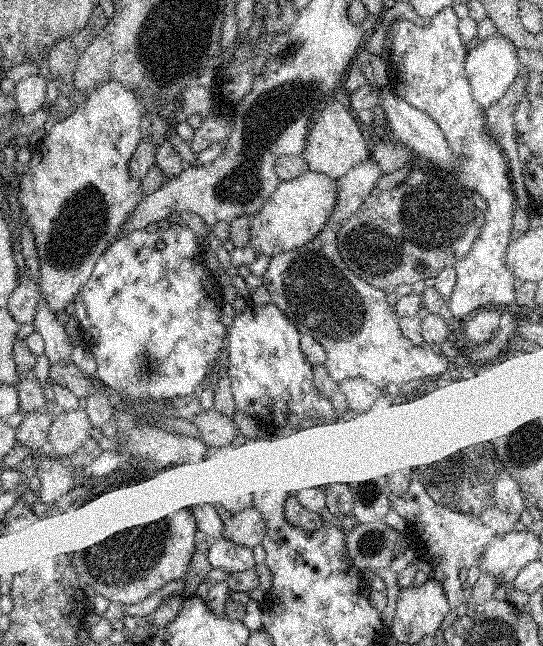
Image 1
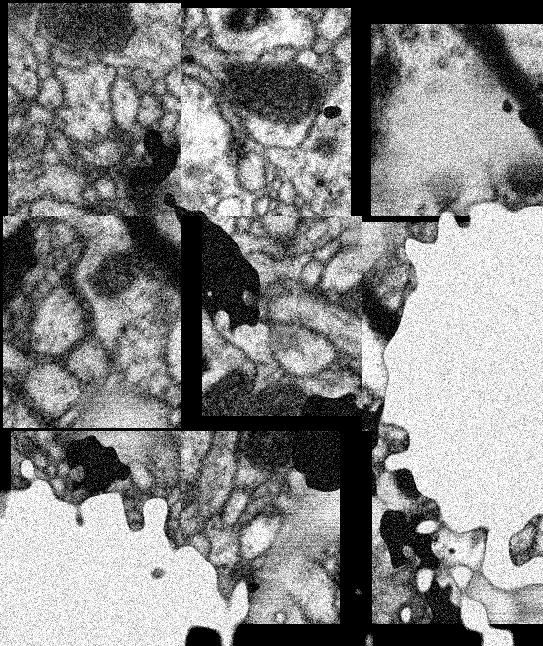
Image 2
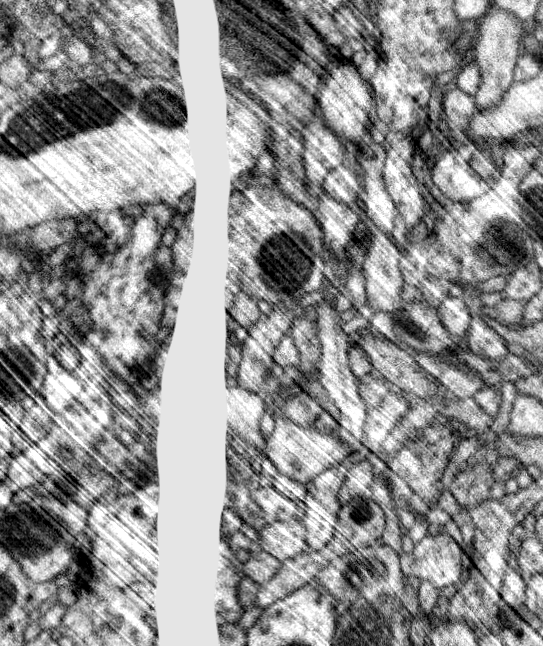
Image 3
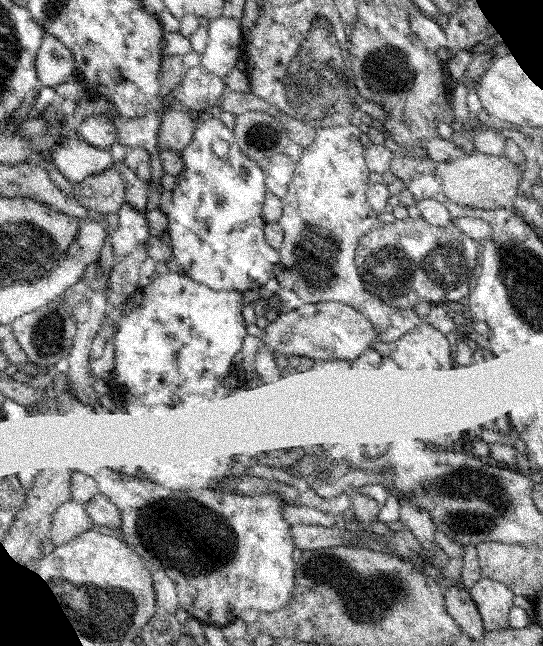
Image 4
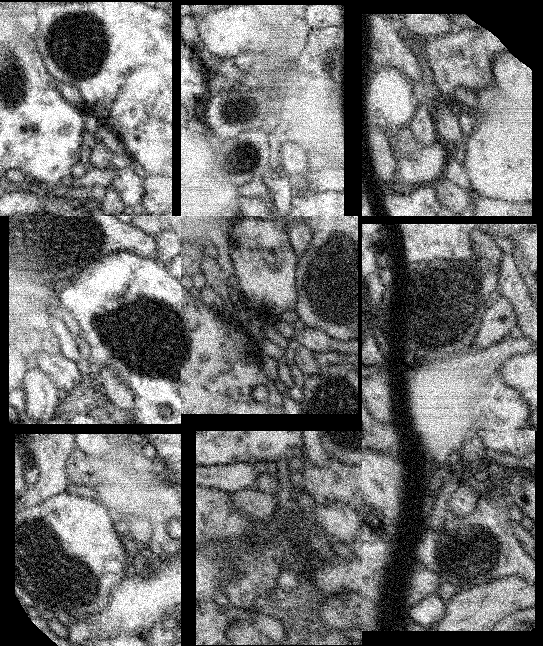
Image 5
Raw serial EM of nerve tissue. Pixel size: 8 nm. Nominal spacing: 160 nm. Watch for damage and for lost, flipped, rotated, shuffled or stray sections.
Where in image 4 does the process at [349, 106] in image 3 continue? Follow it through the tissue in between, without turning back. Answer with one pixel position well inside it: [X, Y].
[422, 355]

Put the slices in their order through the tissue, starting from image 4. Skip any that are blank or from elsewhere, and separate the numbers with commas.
4, 1, 5, 2, 3

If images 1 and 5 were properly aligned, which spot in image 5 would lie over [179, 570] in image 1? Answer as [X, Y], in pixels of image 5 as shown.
[58, 196]

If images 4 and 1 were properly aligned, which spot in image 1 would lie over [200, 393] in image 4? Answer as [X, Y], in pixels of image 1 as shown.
[152, 279]

